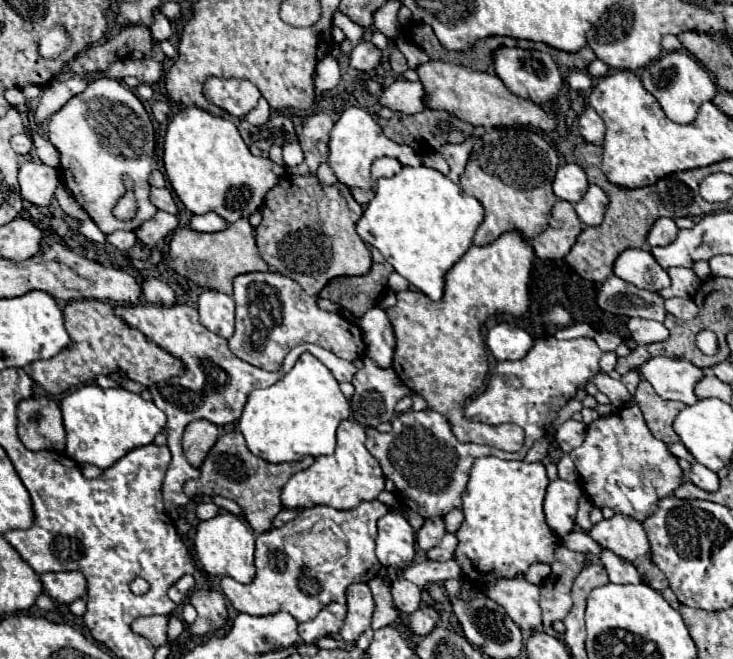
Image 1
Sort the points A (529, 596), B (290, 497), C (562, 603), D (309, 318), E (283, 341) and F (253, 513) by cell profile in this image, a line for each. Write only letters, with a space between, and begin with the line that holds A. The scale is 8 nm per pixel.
A
B
C
D E
F

